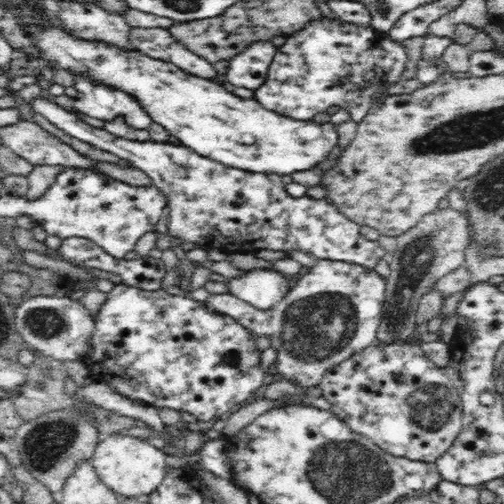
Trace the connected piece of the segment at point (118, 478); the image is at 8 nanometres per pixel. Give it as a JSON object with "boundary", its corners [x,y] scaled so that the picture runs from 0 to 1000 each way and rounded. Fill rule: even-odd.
{"boundary":[[[244,859],[218,863],[196,877],[179,917],[198,952],[238,988],[286,988],[317,964],[333,937],[325,907],[321,893],[296,881],[288,871]]]}

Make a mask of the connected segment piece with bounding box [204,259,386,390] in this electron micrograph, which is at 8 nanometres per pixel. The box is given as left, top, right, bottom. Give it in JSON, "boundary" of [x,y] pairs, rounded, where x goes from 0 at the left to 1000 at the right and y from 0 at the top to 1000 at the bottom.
{"boundary":[[[631,514],[611,542],[593,548],[587,565],[573,571],[567,587],[532,615],[504,611],[456,581],[421,583],[405,601],[417,615],[464,631],[504,667],[536,667],[536,688],[550,698],[548,730],[562,754],[581,758],[595,774],[611,774],[635,766],[635,756],[653,730],[744,683],[766,591],[764,575],[766,556],[744,534],[675,516]]]}

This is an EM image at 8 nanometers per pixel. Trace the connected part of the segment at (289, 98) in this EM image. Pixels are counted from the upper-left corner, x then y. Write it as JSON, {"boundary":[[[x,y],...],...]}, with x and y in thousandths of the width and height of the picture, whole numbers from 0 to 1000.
{"boundary":[[[639,34],[615,42],[601,58],[567,71],[567,83],[550,93],[548,107],[534,131],[524,161],[508,179],[502,194],[530,218],[581,238],[617,238],[627,226],[645,222],[657,210],[690,218],[696,238],[714,244],[744,200],[758,196],[762,183],[798,159],[810,111],[796,81],[786,81],[770,65],[750,63],[742,54],[706,50]]]}

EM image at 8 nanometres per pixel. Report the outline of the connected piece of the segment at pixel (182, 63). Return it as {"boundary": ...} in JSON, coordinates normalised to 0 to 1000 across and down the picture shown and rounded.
{"boundary":[[[262,56],[258,89],[298,115],[347,127],[385,151],[423,159],[425,151],[431,151],[421,125],[377,101],[357,81],[349,81],[333,58]]]}

